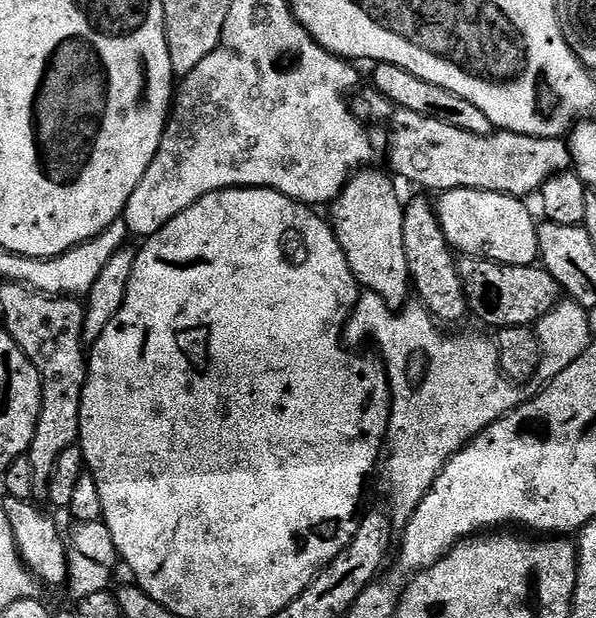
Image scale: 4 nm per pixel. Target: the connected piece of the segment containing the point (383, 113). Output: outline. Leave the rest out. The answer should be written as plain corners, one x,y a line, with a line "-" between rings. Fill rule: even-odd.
365,88
352,98
354,115
368,126
374,138
385,140
385,149
389,152
388,168
398,178
401,176
403,180
418,185
421,188
418,190
474,189
529,199
532,193
534,196
540,191
547,179
572,166
569,146
562,138
532,137
504,131
495,131
489,137
476,137
451,127
451,123
407,111
391,103
376,89

